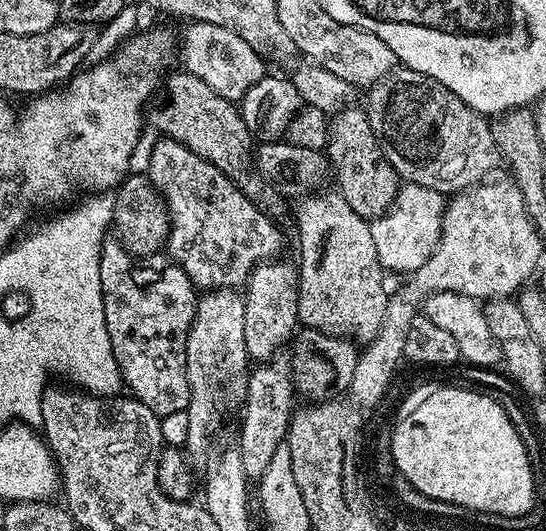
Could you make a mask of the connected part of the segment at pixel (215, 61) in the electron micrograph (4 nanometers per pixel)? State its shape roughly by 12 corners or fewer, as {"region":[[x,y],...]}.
{"region":[[202,20],[181,36],[184,71],[240,102],[267,68],[239,34]]}

